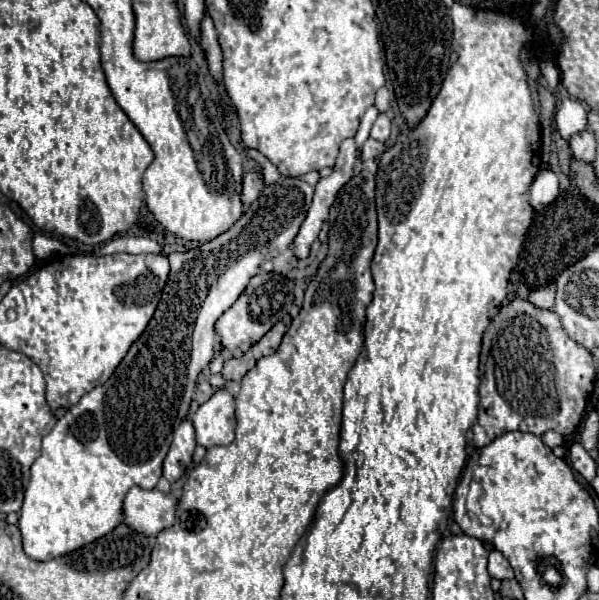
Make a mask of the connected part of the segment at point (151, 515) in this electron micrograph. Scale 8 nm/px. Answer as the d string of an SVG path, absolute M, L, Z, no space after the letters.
M133 486L125 496L125 524L133 530L141 530L149 536L157 536L161 530L173 526L177 498L159 490L143 490Z

